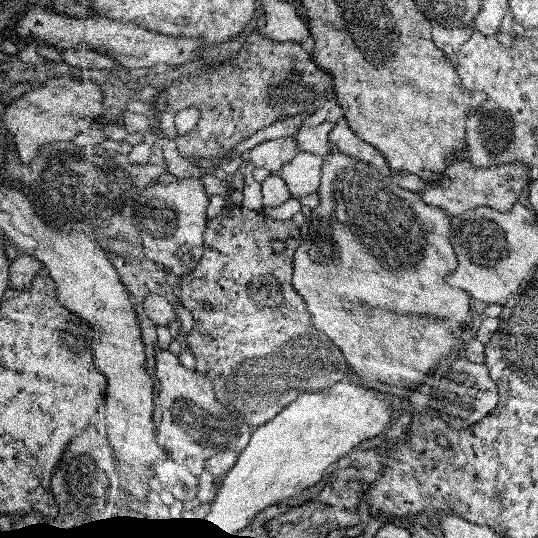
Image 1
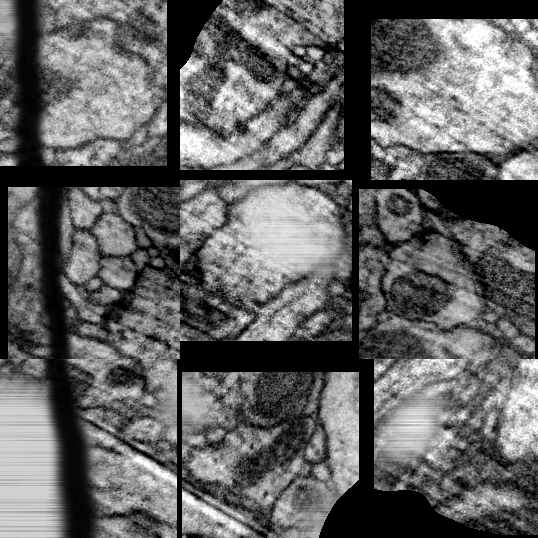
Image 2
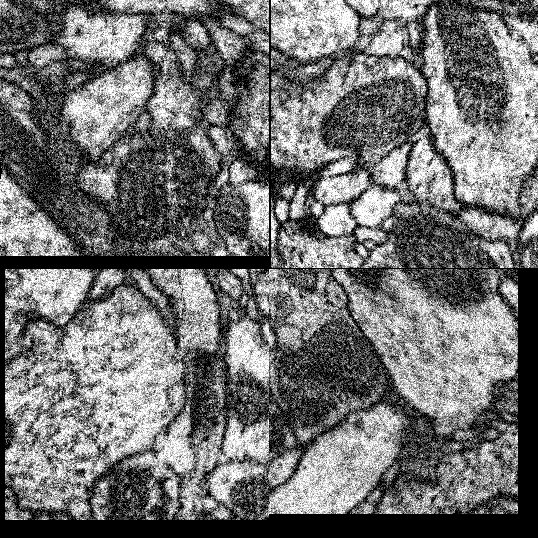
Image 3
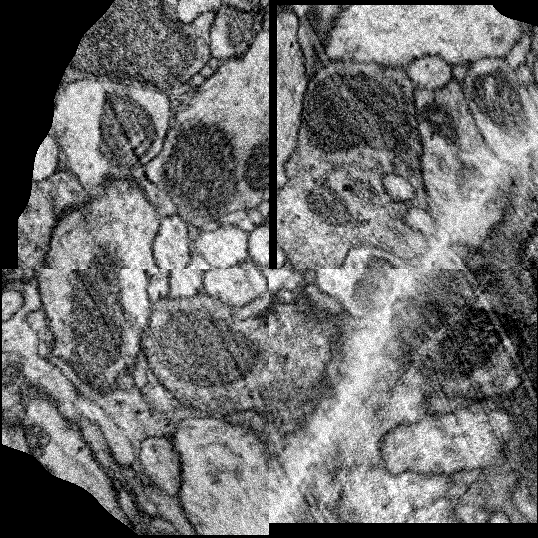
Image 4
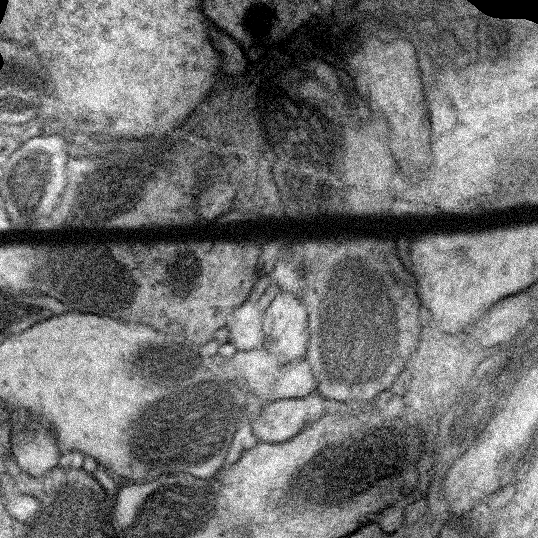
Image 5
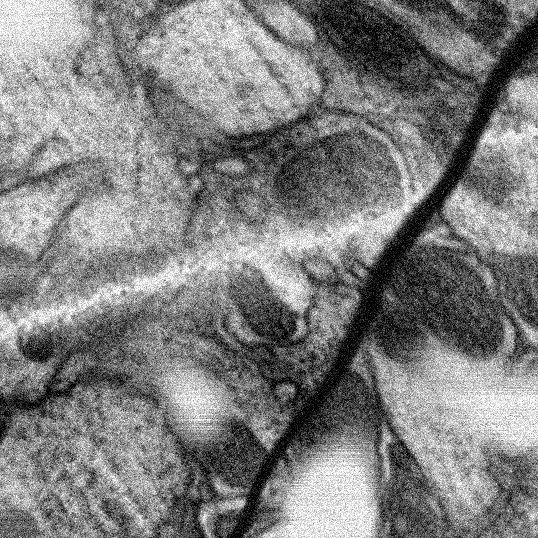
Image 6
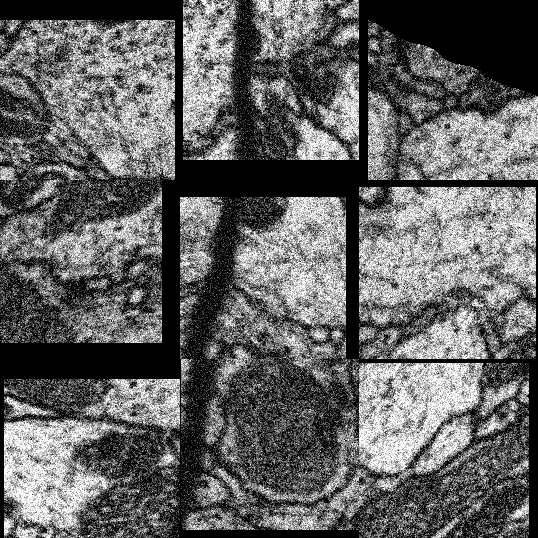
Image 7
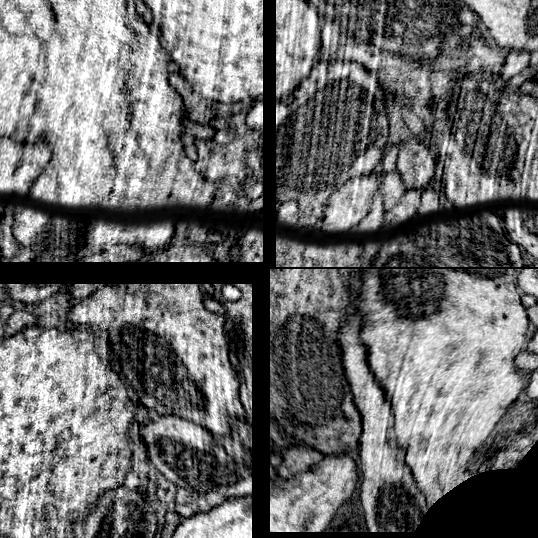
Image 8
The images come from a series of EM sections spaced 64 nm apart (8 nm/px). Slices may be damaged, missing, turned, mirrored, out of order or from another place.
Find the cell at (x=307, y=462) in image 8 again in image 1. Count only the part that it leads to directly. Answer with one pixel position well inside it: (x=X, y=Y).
(x=220, y=464)

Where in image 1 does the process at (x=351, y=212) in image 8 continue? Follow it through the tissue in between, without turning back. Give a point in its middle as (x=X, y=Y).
(x=275, y=154)

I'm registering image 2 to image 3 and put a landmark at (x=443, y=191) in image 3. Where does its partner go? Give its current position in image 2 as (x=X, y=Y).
(x=117, y=148)

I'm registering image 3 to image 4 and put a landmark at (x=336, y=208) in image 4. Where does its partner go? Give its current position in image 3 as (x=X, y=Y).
(x=294, y=274)

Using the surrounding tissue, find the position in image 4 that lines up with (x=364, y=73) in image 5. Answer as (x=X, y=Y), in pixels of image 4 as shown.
(x=500, y=415)

